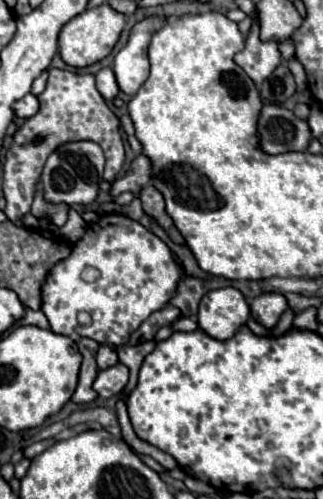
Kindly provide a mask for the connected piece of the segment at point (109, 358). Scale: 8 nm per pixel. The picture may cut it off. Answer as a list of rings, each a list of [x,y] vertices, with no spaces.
[[[100,346],[98,354],[96,354],[96,362],[98,362],[98,368],[104,370],[104,368],[110,368],[114,364],[118,364],[118,354],[114,348],[110,346]]]

